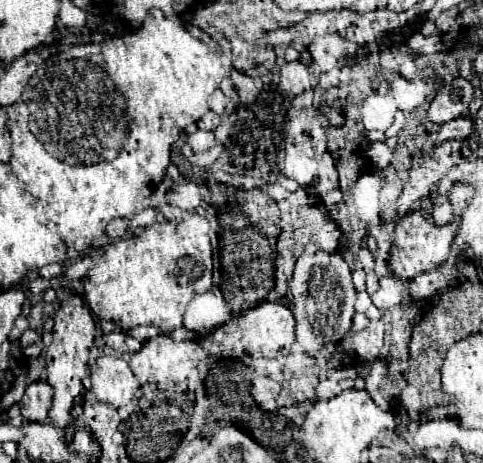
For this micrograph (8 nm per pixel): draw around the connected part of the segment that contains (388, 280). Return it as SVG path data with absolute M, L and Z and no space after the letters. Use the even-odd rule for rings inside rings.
M381 277L379 279L379 289L371 295L373 305L379 311L387 311L401 301L401 281L395 277Z

